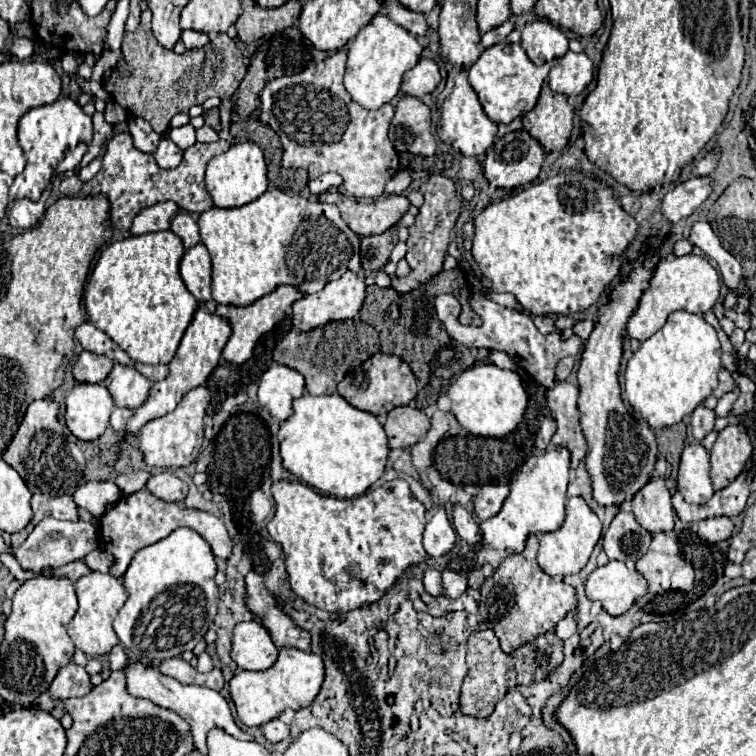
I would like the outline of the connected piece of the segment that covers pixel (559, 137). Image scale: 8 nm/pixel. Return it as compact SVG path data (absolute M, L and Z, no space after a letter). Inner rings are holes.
M544 82L536 106L522 116L522 126L542 144L546 152L552 152L562 150L568 144L572 118L574 108L568 104L568 98L552 92Z

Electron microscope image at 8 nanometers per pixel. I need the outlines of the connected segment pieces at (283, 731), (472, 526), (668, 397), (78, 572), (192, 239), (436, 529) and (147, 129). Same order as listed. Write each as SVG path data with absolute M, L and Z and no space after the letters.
M270 720L270 722L266 722L266 724L262 726L262 732L264 732L264 736L266 736L272 744L276 744L276 742L280 742L280 740L284 740L284 738L290 736L290 726L284 724L282 720Z
M452 504L452 524L454 524L458 536L460 536L462 540L466 540L470 546L476 546L476 544L482 542L482 540L480 540L480 530L478 530L478 526L476 526L476 520L474 520L472 514L470 514L466 508L462 508L460 504Z
M672 312L666 324L634 352L626 366L626 396L632 408L650 424L664 428L682 422L718 386L720 342L716 330L700 314Z
M74 560L74 562L70 562L70 564L62 566L62 568L54 568L52 570L52 574L56 574L56 576L68 576L70 580L78 580L80 576L84 576L88 572L90 572L90 568L86 566L84 560Z
M176 214L170 222L170 230L182 238L184 248L192 248L200 242L200 234L198 234L198 224L190 214Z
M438 508L424 530L424 548L430 556L444 556L456 546L456 532L448 522L446 510Z
M130 118L130 120L128 120L128 128L130 128L130 134L132 134L134 146L136 146L138 150L148 152L148 154L154 154L154 152L156 152L156 146L158 146L158 142L160 142L162 136L156 134L146 120Z

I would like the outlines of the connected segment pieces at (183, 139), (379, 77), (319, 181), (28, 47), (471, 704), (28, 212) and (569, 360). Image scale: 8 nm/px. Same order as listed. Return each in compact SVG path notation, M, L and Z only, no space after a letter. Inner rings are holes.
M186 124L186 126L180 126L180 128L172 128L168 126L166 130L166 136L180 148L180 150L186 150L190 146L196 144L196 136L194 136L194 126L192 124Z
M378 12L372 18L372 22L366 28L362 28L356 34L356 38L348 44L344 86L354 102L368 110L376 110L398 94L402 74L420 60L420 54L422 46L418 44L418 40L406 28L400 28L386 14Z
M328 172L324 176L318 176L318 178L310 180L308 188L310 188L312 194L324 194L324 192L328 192L332 188L338 188L340 184L342 184L342 178L336 172Z
M16 38L10 52L18 58L18 60L28 60L34 52L34 44L30 38Z
M492 630L472 632L468 636L468 644L466 644L468 674L466 674L466 678L462 682L462 690L460 690L460 710L466 716L488 718L494 712L494 706L498 704L498 700L502 700L510 688L534 682L536 668L538 668L538 682L546 680L552 674L552 670L564 660L562 646L564 644L556 636L556 632L546 632L546 634L538 636L534 642L528 642L528 644L522 644L520 648L516 648L516 652L506 654L506 652L502 652ZM536 658L538 658L538 666L536 666Z
M50 188L44 192L44 196L38 202L32 202L28 198L16 200L14 206L12 206L12 210L10 210L10 214L8 214L10 226L20 228L20 230L28 230L28 228L36 226L38 220L40 220L40 216L46 210L46 196L50 196Z
M566 356L566 358L560 358L558 362L556 362L556 378L558 380L564 380L570 372L572 372L572 366L574 366L574 358L572 356Z

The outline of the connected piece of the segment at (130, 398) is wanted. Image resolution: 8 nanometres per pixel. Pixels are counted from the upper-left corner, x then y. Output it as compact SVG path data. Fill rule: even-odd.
M114 364L112 372L104 380L112 400L120 408L136 410L142 406L150 394L150 380L142 376L134 366L122 366Z

